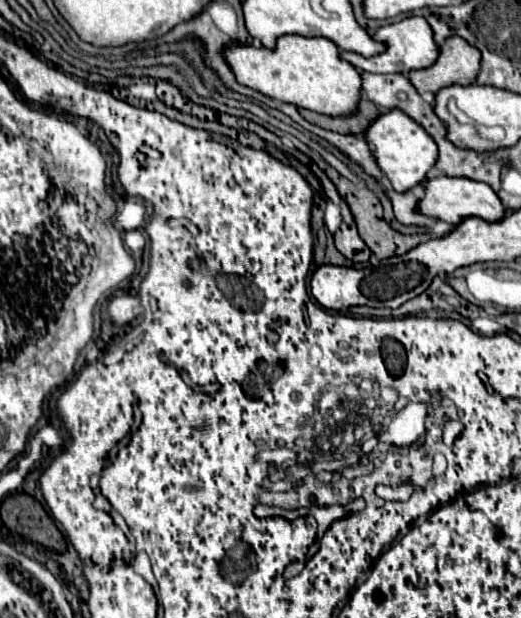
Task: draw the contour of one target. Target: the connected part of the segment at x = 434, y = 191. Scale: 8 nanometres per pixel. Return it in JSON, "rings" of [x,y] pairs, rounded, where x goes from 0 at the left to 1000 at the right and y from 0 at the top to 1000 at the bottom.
{"rings":[[[831,286],[831,290],[816,290],[812,303],[816,303],[816,316],[800,328],[800,341],[820,351],[835,351],[866,364],[877,364],[893,351],[923,351],[931,358],[954,358],[969,348],[969,335],[962,332],[958,319],[935,296],[893,290],[893,286]]]}

